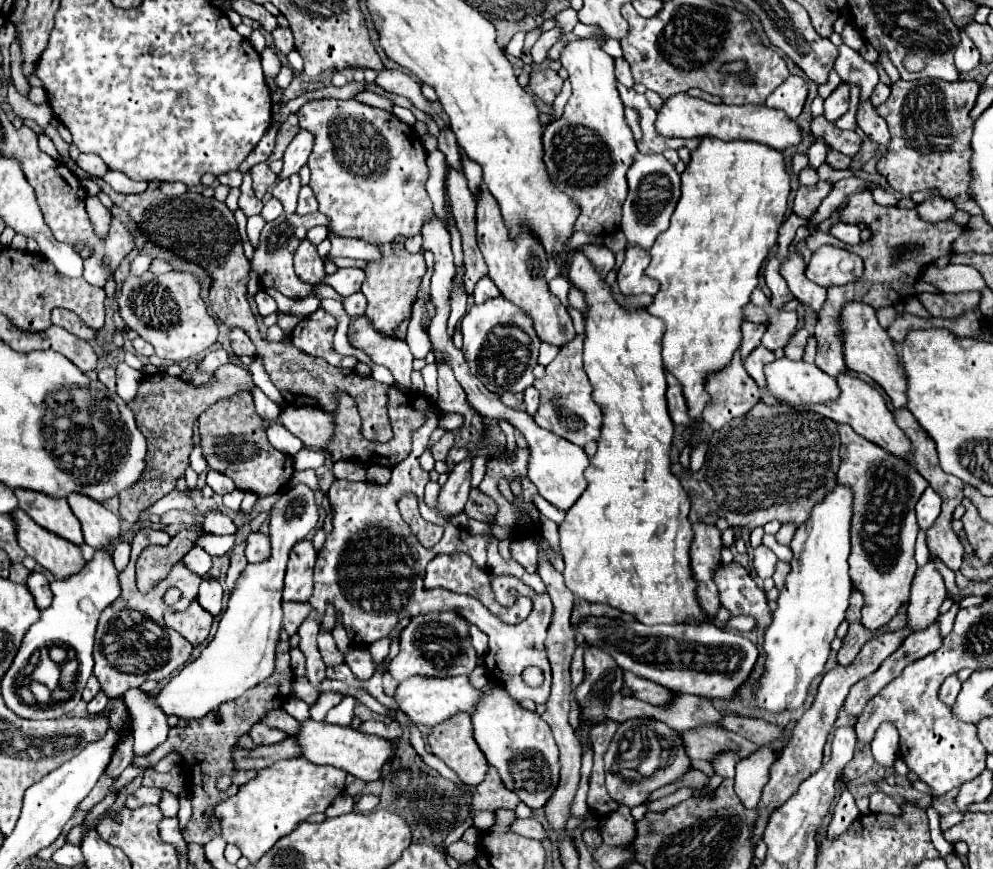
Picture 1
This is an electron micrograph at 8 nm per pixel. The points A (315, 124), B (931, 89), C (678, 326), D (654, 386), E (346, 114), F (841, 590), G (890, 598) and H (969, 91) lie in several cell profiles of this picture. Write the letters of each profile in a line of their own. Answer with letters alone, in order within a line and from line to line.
A E
B H
C
D
F
G

